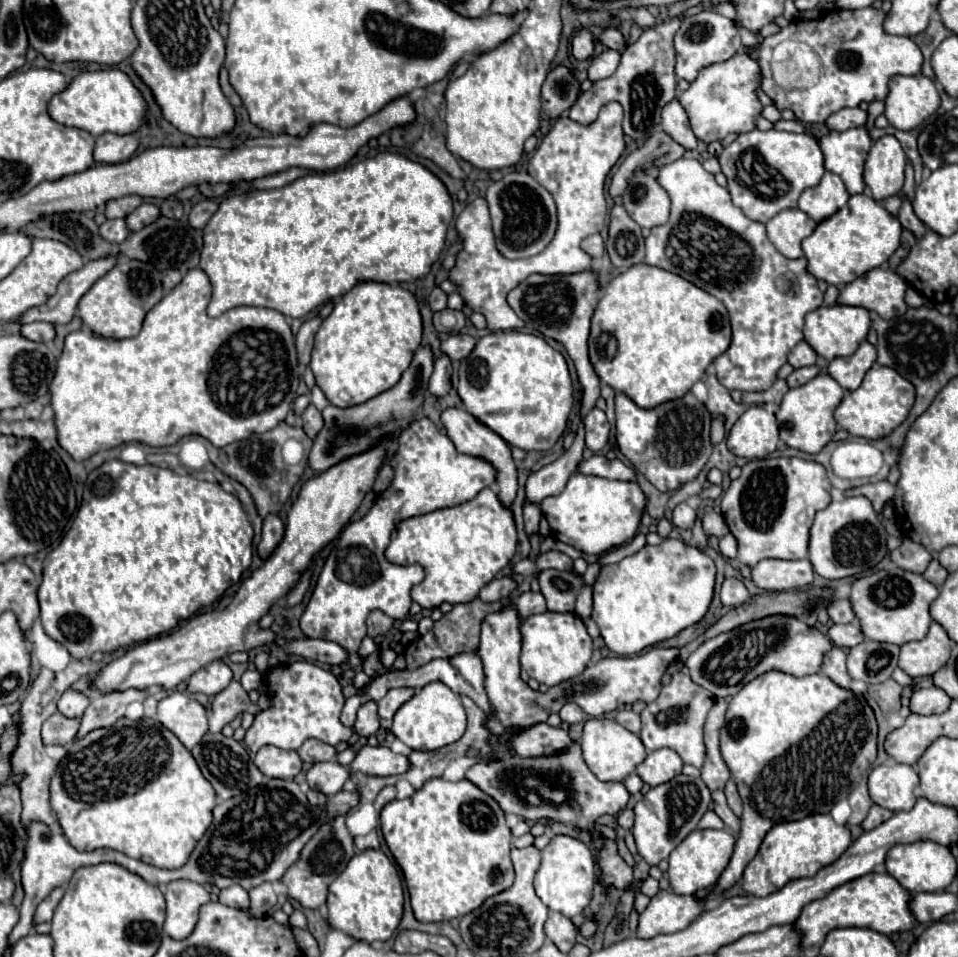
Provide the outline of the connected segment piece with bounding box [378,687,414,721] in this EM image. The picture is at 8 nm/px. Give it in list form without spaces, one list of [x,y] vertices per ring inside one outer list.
[[[400,687],[400,689],[390,689],[380,701],[378,701],[378,713],[382,719],[392,719],[394,713],[414,695],[412,687]]]

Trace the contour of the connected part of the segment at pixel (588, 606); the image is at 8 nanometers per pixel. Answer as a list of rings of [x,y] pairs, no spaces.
[[[584,585],[578,593],[578,601],[576,601],[576,613],[586,619],[592,613],[592,587]]]

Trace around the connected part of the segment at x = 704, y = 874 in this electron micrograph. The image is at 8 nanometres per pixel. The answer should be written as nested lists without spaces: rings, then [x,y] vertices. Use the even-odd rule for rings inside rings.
[[[702,829],[702,831],[692,831],[676,849],[670,853],[670,867],[668,867],[668,879],[670,887],[676,895],[694,895],[696,891],[702,891],[706,887],[712,887],[722,871],[726,869],[732,849],[734,849],[734,835],[724,831],[724,829]]]

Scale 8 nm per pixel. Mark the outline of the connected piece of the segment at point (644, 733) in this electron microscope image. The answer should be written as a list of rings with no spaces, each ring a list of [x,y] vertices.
[[[682,667],[680,671],[676,671],[672,675],[670,683],[662,687],[658,699],[648,703],[646,709],[640,713],[640,717],[642,717],[640,739],[642,739],[644,747],[650,751],[670,747],[682,757],[684,763],[700,767],[704,763],[704,757],[706,757],[702,727],[704,727],[706,715],[708,715],[712,705],[714,705],[714,695],[706,693],[706,689],[696,685],[690,679],[690,675],[686,673],[686,667]]]

